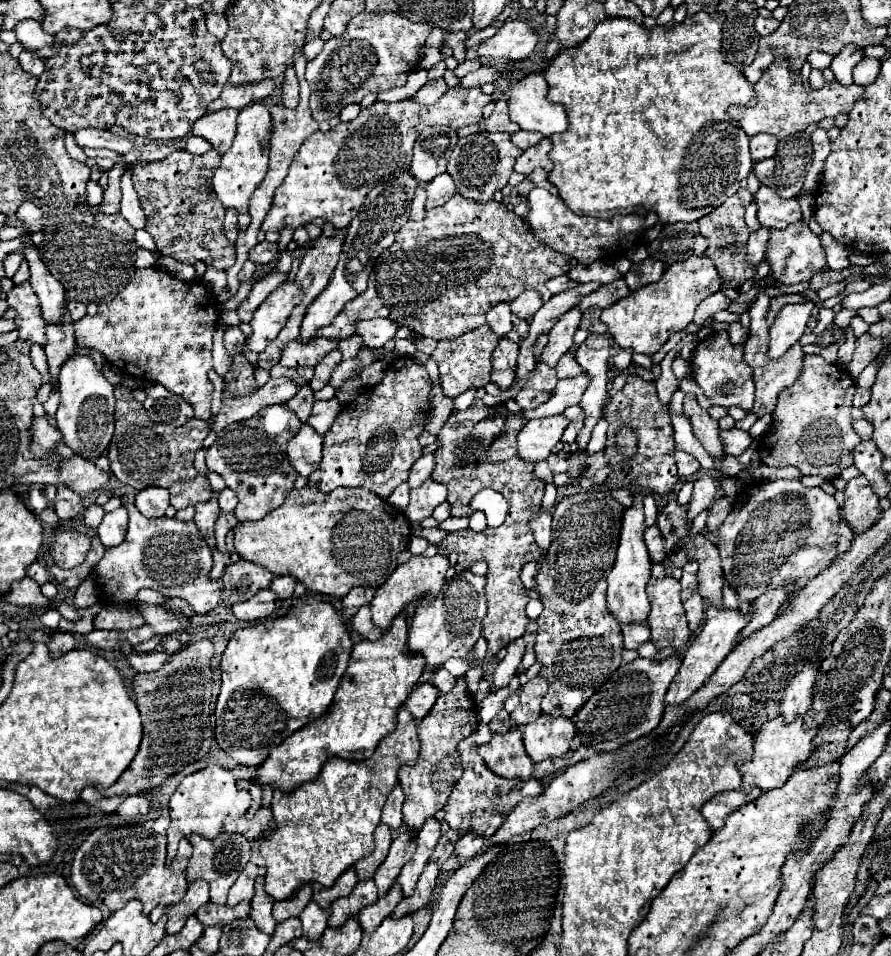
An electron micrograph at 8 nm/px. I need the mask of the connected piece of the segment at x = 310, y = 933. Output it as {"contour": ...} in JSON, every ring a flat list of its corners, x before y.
{"contour":[[314,900,308,902,308,906,300,912,300,920,302,920,302,936,308,940,318,940,324,932,324,928,328,926,328,910,320,908]]}

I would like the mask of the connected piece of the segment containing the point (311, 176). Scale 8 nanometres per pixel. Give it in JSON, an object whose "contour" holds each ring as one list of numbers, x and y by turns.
{"contour":[[450,88,436,104,422,106,412,100,394,104,374,102,360,110,360,114,348,122,338,124,328,132,314,132,296,152,290,172,284,184,274,194,272,208,262,224,264,232,280,230,284,226,298,228,314,218,322,218,334,224,334,228,346,228,356,216,364,196,382,180,396,172,410,170,412,146,418,134,426,126,444,124,454,130,476,124,482,118,482,108,492,102,494,96,486,96,480,88]]}

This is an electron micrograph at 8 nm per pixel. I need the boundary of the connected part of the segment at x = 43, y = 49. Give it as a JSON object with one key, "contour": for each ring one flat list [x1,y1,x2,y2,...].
{"contour":[[24,20,20,24,16,24,14,28,16,36,18,36,18,42,22,42,22,46,26,50,32,50,32,52,38,52,40,58,48,58,52,56,52,46,54,46,54,36,44,32,40,22,36,20]]}

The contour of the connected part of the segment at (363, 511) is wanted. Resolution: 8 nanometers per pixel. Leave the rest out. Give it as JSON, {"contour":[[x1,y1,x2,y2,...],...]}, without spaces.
{"contour":[[304,486,302,490,296,490,292,488,284,500,282,506,270,510,262,520,248,520,248,522,240,522,236,528,234,528,234,550,240,554,240,558,248,560,248,562,254,562,254,564,260,564,264,568,268,568,272,574,276,576,282,576,282,574,290,574,294,576,296,580,300,580,308,590,312,592,320,592,320,594,330,594,330,596,336,596,336,598,344,598,348,594,350,588,354,586,370,586,370,588,378,588,380,584,384,584,384,580,388,580,390,572,398,566,396,562,396,554,400,550,404,550,408,546,408,540,410,540,410,522,406,520,406,516,402,512,394,512,392,504,388,504,384,498,376,496,374,492,368,492,368,490,360,490,360,488,336,488,332,490,330,494,322,494,318,492,316,488,308,488]]}

